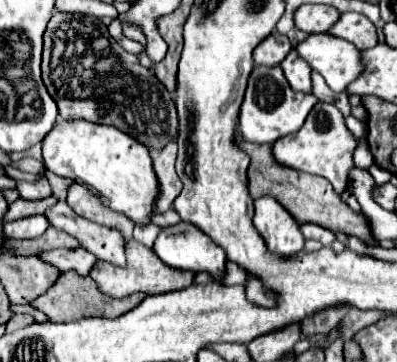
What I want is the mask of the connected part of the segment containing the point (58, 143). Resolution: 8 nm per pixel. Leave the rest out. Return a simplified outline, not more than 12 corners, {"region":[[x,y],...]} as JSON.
{"region":[[57,121],[49,171],[149,223],[159,183],[145,145],[111,125]]}

